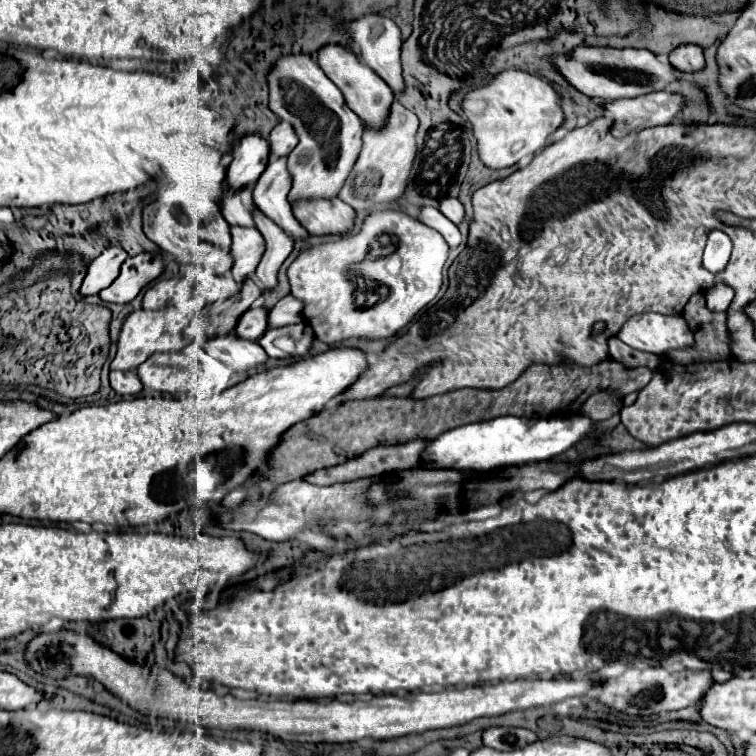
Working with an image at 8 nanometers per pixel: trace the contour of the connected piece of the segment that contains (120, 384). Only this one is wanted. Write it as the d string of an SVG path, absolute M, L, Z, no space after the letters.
M114 370L114 372L110 372L110 386L120 396L136 396L144 388L136 370Z

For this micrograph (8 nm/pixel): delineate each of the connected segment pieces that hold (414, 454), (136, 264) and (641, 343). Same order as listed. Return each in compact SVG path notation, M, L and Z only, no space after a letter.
M414 438L414 440L408 440L404 444L380 444L376 448L370 448L368 452L360 454L360 456L346 460L344 464L316 470L316 472L304 476L304 480L308 484L316 484L316 486L330 486L336 482L348 482L348 480L356 480L356 478L364 478L364 476L376 476L376 474L384 474L390 470L412 470L412 468L416 468L416 464L420 464L420 454L426 450L428 442L430 440L426 440L426 438Z
M140 254L140 256L128 258L122 264L120 276L112 282L112 286L100 292L100 298L112 304L128 304L138 296L138 292L148 282L158 278L160 272L162 272L160 254Z
M646 312L642 316L632 316L618 338L634 350L664 354L666 350L688 348L694 342L694 334L682 316L664 316Z

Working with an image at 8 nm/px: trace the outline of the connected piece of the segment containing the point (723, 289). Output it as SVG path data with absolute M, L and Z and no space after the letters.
M724 284L714 286L714 288L710 288L710 290L706 292L706 304L708 304L708 308L718 310L718 312L724 312L724 310L730 306L732 298L734 298L732 288L728 288L728 286L724 286Z

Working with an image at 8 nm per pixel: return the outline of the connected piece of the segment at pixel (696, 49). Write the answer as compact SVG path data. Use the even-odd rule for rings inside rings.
M680 44L670 52L670 64L682 72L696 72L704 68L704 54L698 44Z

